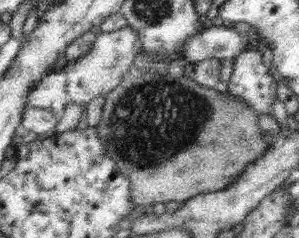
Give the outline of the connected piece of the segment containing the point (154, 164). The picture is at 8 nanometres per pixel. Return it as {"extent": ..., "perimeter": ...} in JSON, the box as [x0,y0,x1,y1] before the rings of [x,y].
{"extent":[98,66,273,205],"perimeter":[[[133,66],[126,73],[120,86],[104,98],[102,117],[98,123],[99,135],[122,171],[131,180],[131,199],[136,205],[186,202],[199,194],[219,191],[232,183],[251,165],[255,158],[273,145],[262,137],[257,114],[251,105],[228,92],[203,87],[193,78],[170,77]]]}

